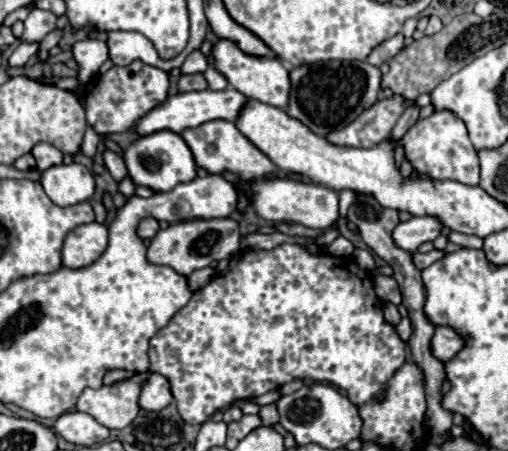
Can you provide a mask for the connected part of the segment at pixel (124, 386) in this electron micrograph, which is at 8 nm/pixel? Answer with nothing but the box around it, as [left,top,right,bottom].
[76,373,148,429]

